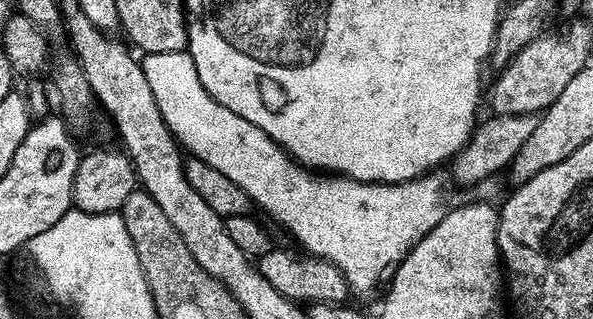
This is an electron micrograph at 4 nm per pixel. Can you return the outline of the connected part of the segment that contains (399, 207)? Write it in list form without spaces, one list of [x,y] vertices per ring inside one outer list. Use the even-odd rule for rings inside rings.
[[[188,51],[147,53],[140,62],[142,72],[160,107],[161,116],[179,144],[193,158],[204,161],[212,166],[212,169],[219,170],[224,177],[240,185],[251,202],[282,225],[305,248],[305,252],[336,266],[345,276],[353,294],[364,295],[370,292],[383,273],[387,270],[388,273],[403,261],[415,244],[435,228],[451,210],[452,202],[450,203],[450,197],[443,186],[446,179],[441,170],[436,169],[412,181],[400,183],[366,183],[346,176],[318,174],[291,159],[259,126],[252,125],[244,117],[232,113],[226,106],[216,102],[204,89],[195,62]]]

